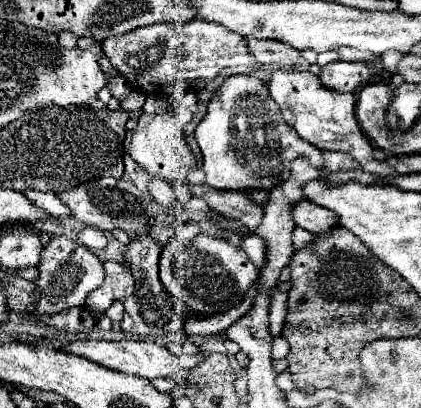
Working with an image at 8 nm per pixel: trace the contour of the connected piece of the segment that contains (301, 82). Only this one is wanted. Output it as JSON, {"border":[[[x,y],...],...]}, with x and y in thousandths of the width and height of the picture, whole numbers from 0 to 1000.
{"border":[[[705,167],[658,172],[639,201],[639,235],[658,250],[672,294],[701,314],[701,324],[753,358],[758,368],[796,368],[834,377],[862,417],[929,436],[938,412],[919,397],[900,397],[886,387],[886,358],[872,333],[857,324],[853,299],[843,289],[843,235],[838,230],[786,230],[786,221],[767,221],[758,211],[758,191],[739,176],[715,176]]]}

